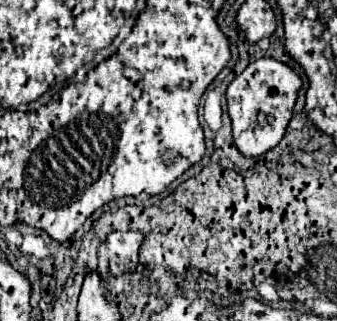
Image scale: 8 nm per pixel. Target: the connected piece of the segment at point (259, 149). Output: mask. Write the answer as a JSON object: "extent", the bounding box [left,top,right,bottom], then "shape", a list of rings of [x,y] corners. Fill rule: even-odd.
{"extent":[226,58,302,156],"shape":[[[260,58],[248,64],[248,68],[230,82],[226,90],[228,114],[232,118],[234,144],[244,156],[260,156],[282,140],[300,88],[302,78],[288,64],[274,58]]]}

